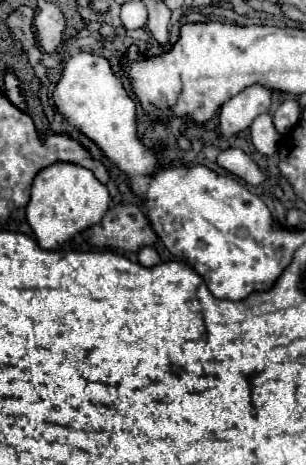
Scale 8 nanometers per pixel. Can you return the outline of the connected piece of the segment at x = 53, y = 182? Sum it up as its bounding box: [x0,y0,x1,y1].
[27,164,109,250]

